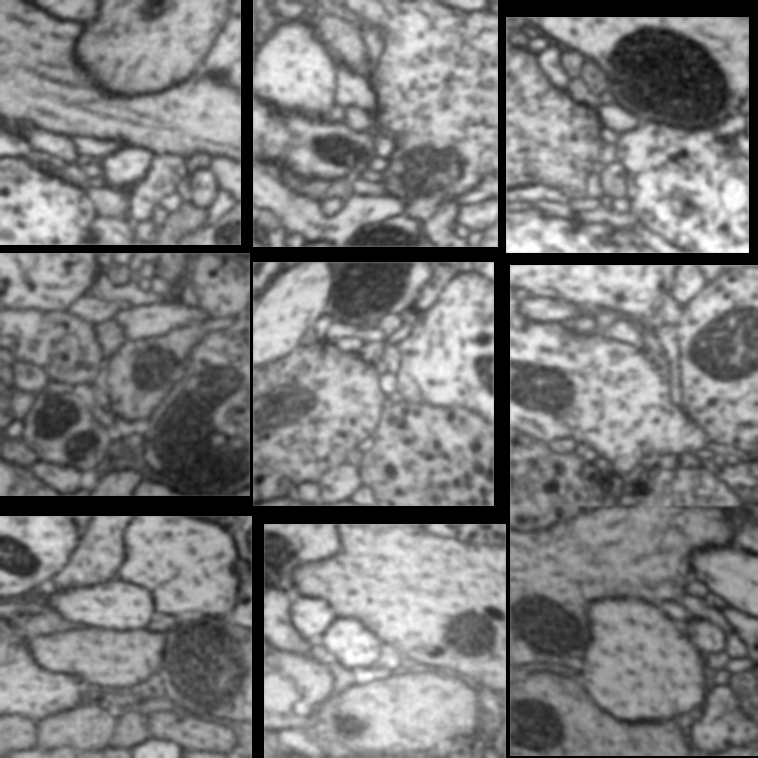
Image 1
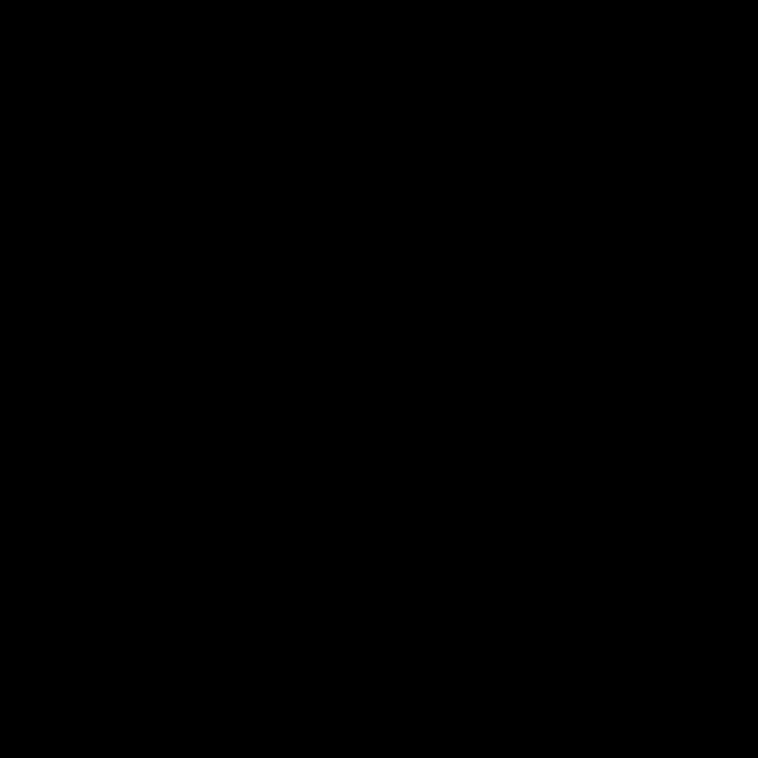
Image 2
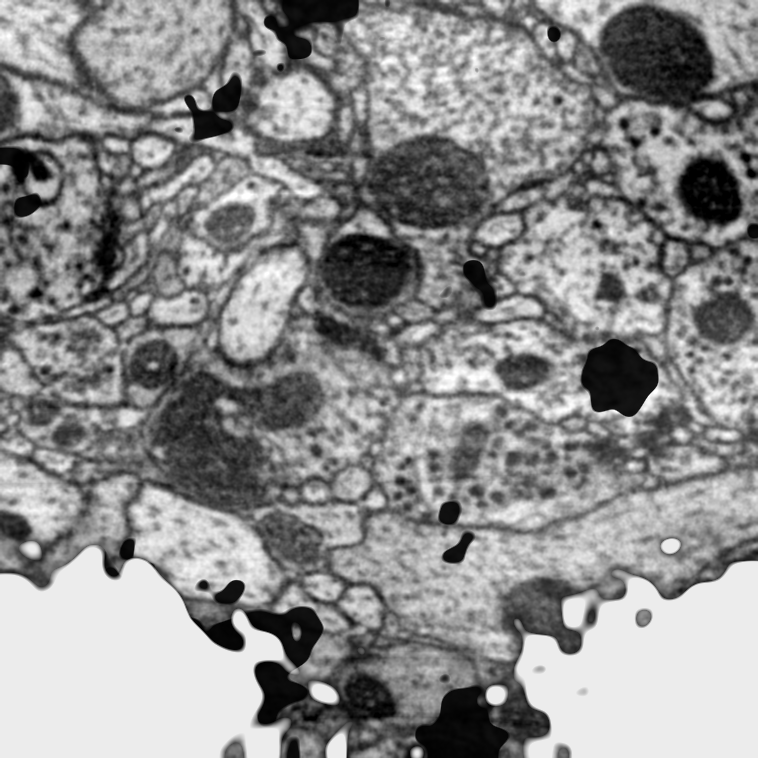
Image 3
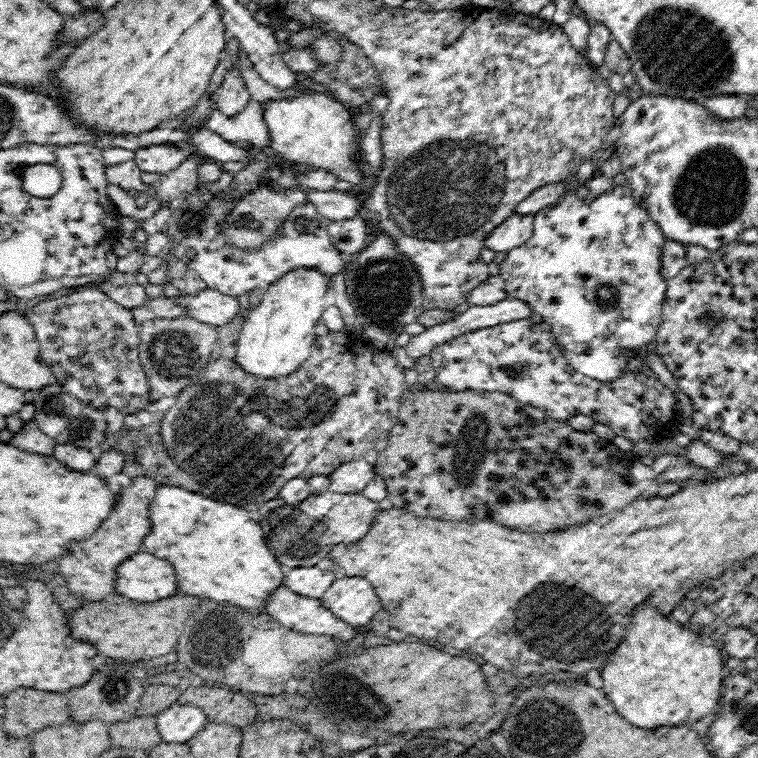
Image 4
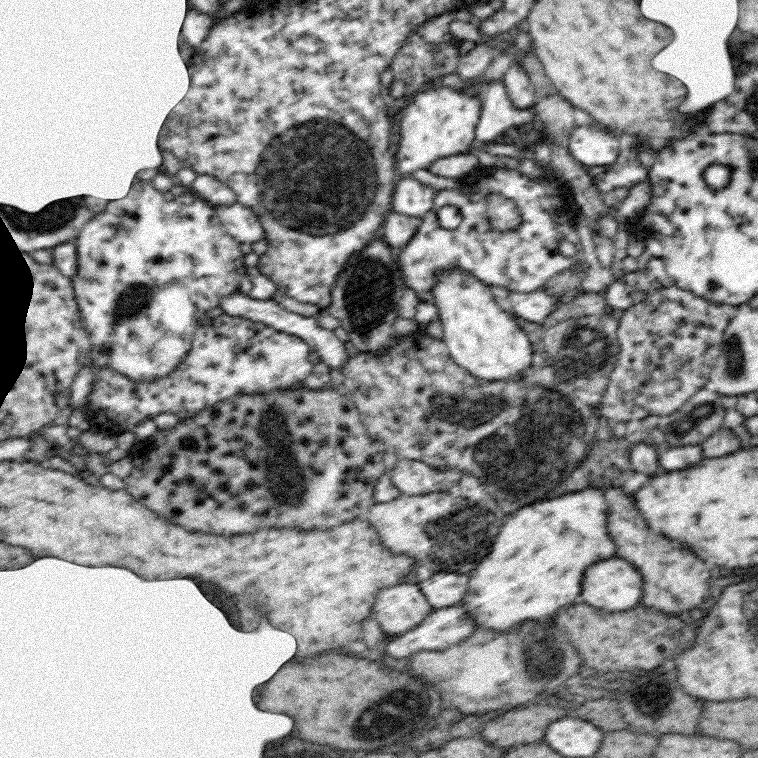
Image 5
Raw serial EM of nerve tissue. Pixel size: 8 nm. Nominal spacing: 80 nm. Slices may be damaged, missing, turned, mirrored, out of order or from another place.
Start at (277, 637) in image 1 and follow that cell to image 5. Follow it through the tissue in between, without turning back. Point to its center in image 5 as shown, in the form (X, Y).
(442, 629)

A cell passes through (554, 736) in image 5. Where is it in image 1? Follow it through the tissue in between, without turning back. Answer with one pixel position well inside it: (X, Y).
(156, 757)

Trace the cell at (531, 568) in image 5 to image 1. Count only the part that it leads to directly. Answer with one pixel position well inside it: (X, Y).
(189, 566)

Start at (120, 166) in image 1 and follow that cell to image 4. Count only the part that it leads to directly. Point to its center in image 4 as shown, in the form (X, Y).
(159, 159)

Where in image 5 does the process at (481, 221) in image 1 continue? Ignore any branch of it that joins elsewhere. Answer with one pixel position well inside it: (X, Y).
(238, 220)

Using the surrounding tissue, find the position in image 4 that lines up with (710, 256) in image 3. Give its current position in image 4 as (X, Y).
(702, 258)

